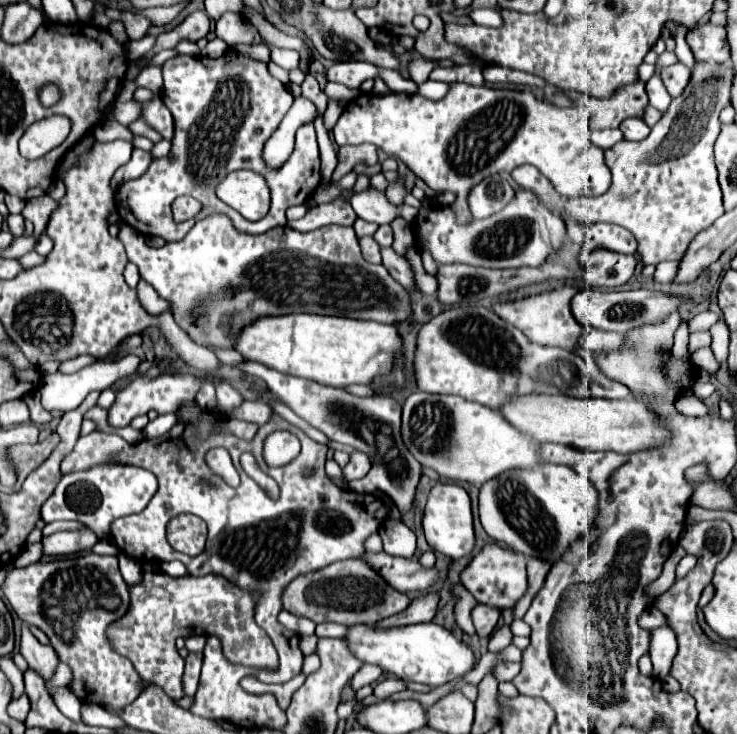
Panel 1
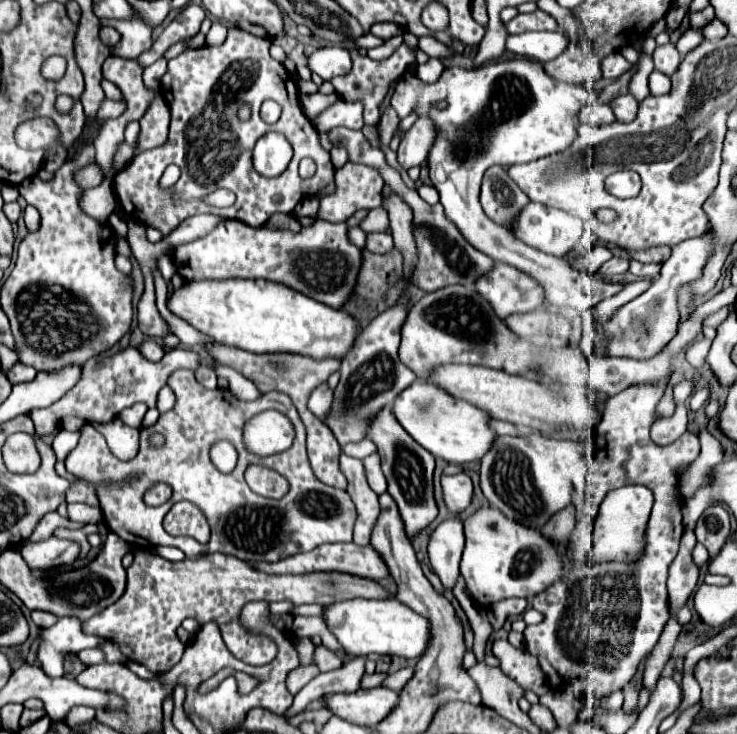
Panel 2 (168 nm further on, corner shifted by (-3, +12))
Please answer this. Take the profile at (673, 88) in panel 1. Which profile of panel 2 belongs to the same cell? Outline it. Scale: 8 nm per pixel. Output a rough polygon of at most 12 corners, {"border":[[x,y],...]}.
{"border":[[656,46],[656,70],[674,74],[682,62],[674,46]]}

